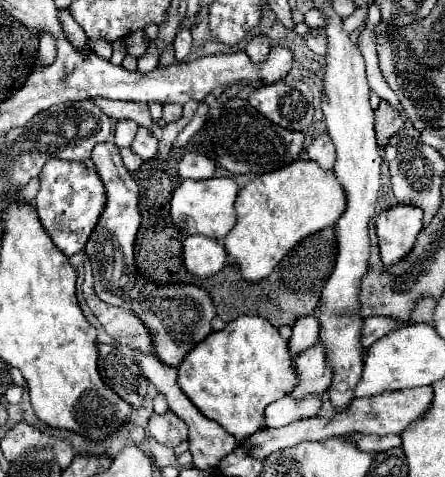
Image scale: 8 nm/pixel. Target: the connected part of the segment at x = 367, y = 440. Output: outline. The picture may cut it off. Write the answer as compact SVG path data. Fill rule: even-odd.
M351 435L351 439L359 445L359 449L363 451L387 451L387 449L393 449L393 447L401 447L401 435L385 435L385 437L379 437L379 435Z

